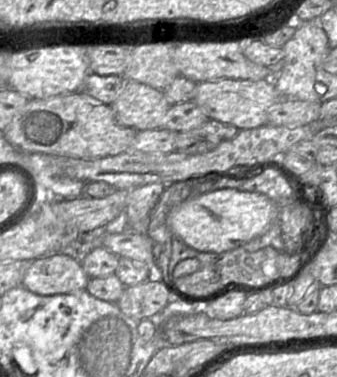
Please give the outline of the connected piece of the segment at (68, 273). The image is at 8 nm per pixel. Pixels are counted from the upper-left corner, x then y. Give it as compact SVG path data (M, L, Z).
M57 254L34 260L22 286L37 295L52 296L85 290L89 280L80 260Z

